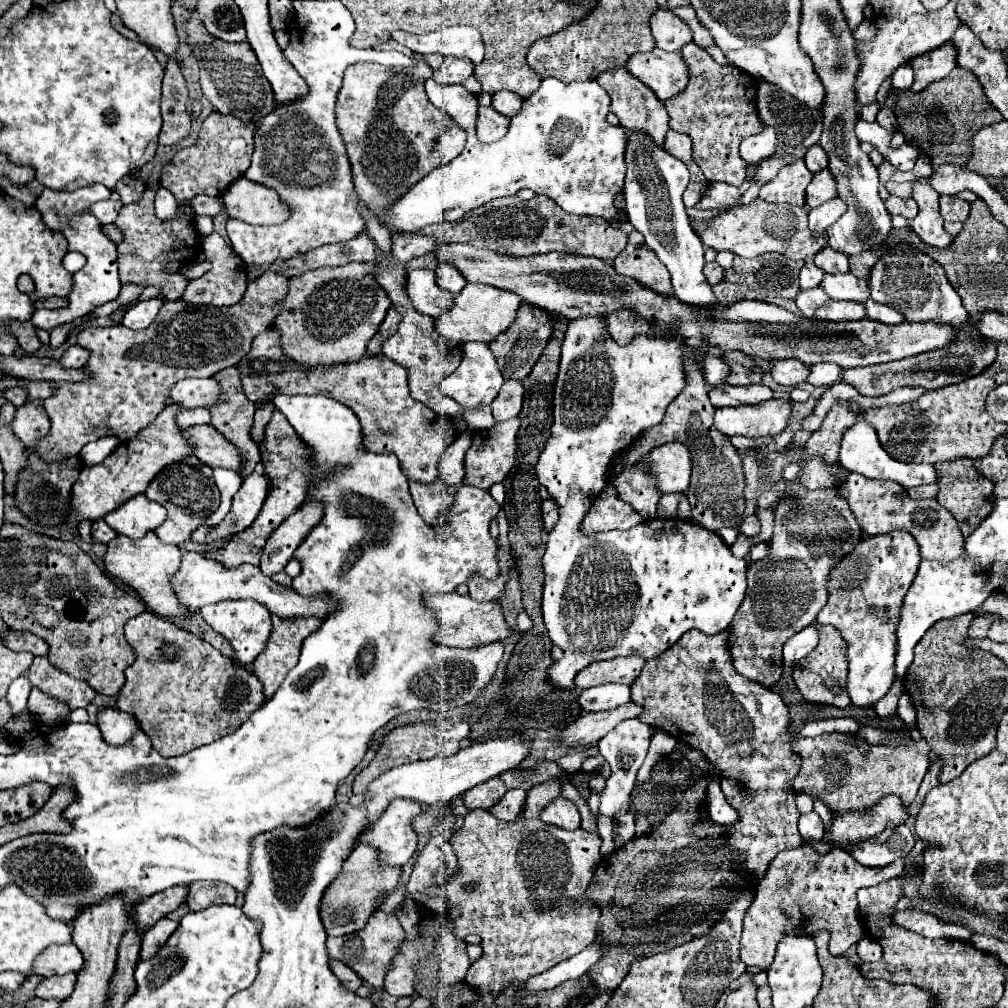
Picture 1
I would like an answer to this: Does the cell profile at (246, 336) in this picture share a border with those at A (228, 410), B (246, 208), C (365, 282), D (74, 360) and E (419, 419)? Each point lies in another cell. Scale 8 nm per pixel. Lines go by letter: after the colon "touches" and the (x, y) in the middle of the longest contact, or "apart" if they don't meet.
A: touches (224, 368)
B: apart
C: touches (281, 302)
D: touches (85, 348)
E: touches (251, 343)

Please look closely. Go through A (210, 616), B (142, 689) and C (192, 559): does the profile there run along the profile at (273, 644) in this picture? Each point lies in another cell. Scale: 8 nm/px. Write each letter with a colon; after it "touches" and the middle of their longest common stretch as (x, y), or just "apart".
A: touches (266, 641)
B: touches (260, 680)
C: touches (297, 616)

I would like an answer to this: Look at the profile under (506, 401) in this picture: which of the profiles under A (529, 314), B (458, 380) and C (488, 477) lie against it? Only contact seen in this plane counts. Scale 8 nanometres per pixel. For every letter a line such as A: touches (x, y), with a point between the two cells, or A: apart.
A: touches (514, 379)
B: touches (498, 393)
C: touches (508, 419)

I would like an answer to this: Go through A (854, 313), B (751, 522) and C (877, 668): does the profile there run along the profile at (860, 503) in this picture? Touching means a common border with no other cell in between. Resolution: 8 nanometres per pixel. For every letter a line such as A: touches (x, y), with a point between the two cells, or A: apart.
A: apart
B: apart
C: touches (903, 531)

